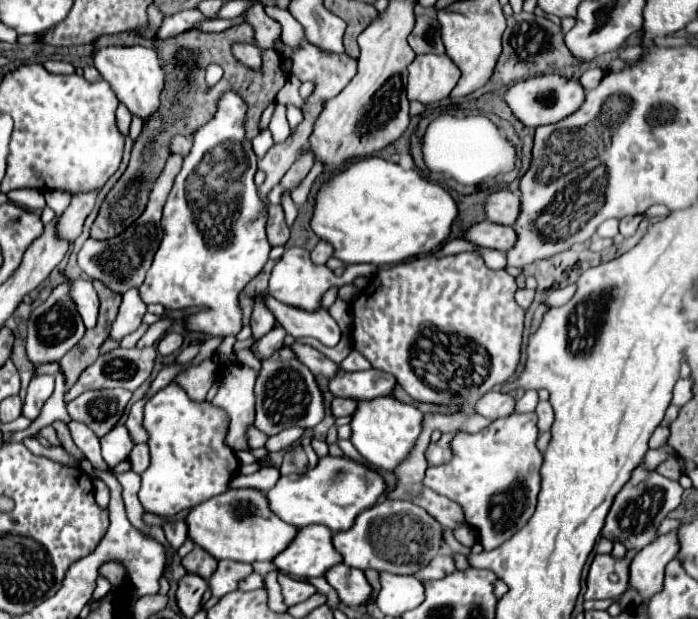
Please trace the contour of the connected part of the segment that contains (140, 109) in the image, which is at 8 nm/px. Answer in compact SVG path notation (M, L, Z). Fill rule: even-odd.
M110 45L94 51L92 59L94 59L94 67L112 85L118 99L130 109L130 113L136 113L142 119L148 119L158 109L158 97L164 87L164 71L160 67L160 61L154 49L142 47L142 45L132 45L132 47Z

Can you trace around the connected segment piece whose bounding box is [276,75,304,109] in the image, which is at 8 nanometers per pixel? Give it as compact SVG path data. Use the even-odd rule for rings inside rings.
M290 75L288 77L288 81L286 81L286 85L280 89L280 93L278 93L278 97L276 97L276 103L280 103L280 105L294 105L294 107L298 107L298 109L302 109L302 105L304 105L304 99L298 95L298 79L294 77L294 75Z

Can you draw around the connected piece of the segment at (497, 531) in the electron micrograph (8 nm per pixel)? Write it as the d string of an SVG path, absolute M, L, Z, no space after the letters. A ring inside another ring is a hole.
M534 411L514 413L514 415L492 421L488 427L484 427L478 433L460 433L454 437L454 443L452 443L452 451L454 451L452 461L440 467L426 469L422 483L434 493L444 495L462 505L466 523L478 531L484 551L500 547L516 531L520 531L536 511L536 497L540 493L540 467L544 463L542 453L536 447L536 441L540 437L540 429L536 423L538 423L538 417Z

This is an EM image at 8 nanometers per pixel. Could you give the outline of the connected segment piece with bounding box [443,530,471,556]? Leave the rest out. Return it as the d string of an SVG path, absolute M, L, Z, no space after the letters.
M444 530L443 531L443 540L446 548L452 553L459 553L465 556L468 556L471 552L470 548L467 548L461 545L456 538L452 531Z

